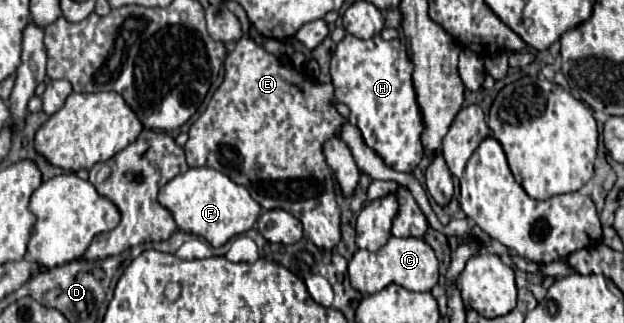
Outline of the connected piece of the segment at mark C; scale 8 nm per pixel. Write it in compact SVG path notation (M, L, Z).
M391 236L387 244L377 250L357 250L349 262L349 280L355 290L365 294L375 294L389 284L399 284L413 292L429 292L437 284L437 256L433 248L423 238L395 238Z

